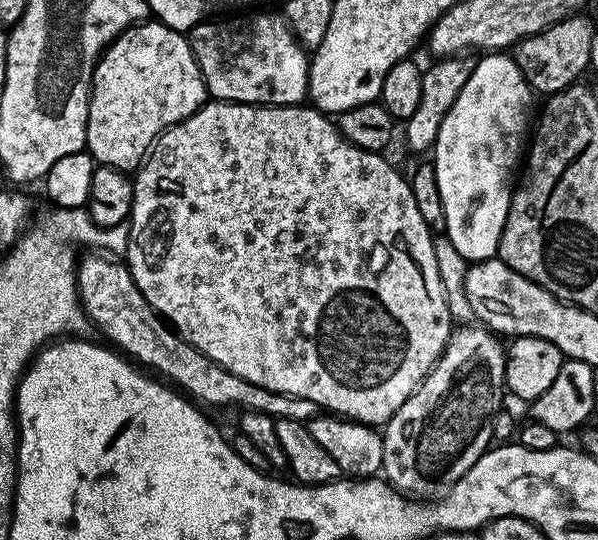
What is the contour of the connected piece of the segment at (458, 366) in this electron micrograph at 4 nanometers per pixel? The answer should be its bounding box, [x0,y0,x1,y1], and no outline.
[381,322,506,502]

